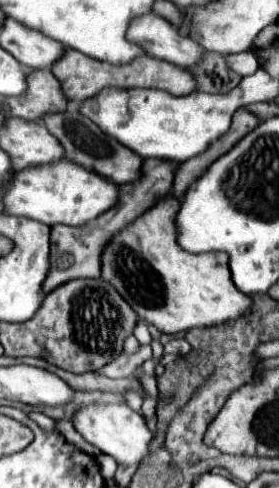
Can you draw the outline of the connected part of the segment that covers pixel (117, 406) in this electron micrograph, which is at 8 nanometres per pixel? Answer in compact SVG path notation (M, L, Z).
M92 403L80 407L72 415L72 425L88 443L98 447L102 453L114 457L118 463L138 465L150 453L150 441L154 437L152 431L146 427L144 417L124 403Z

